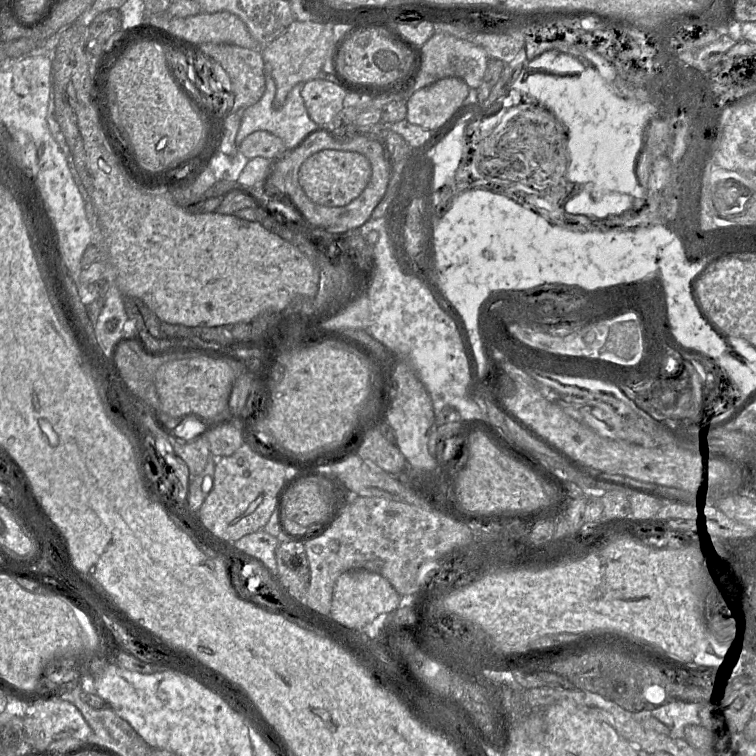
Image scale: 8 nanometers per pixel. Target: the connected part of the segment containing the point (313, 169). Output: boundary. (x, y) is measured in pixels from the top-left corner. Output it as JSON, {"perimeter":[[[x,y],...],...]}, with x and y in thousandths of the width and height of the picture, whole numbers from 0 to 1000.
{"perimeter":[[[430,197],[409,206],[397,220],[396,243],[414,267],[427,272],[454,272],[472,262],[484,249],[491,234],[485,208],[467,201]]]}

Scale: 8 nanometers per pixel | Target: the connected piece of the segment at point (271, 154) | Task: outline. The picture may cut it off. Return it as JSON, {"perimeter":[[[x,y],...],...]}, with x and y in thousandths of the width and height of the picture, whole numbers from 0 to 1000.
{"perimeter":[[[337,173],[325,180],[316,193],[316,200],[328,210],[349,208],[366,212],[382,200],[376,187],[354,173]]]}

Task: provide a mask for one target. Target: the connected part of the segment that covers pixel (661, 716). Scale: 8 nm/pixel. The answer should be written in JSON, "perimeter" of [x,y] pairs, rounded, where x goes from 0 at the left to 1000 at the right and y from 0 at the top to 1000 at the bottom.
{"perimeter":[[[892,926],[866,935],[861,946],[884,962],[886,975],[905,978],[907,960],[926,959],[923,942],[923,930]]]}

